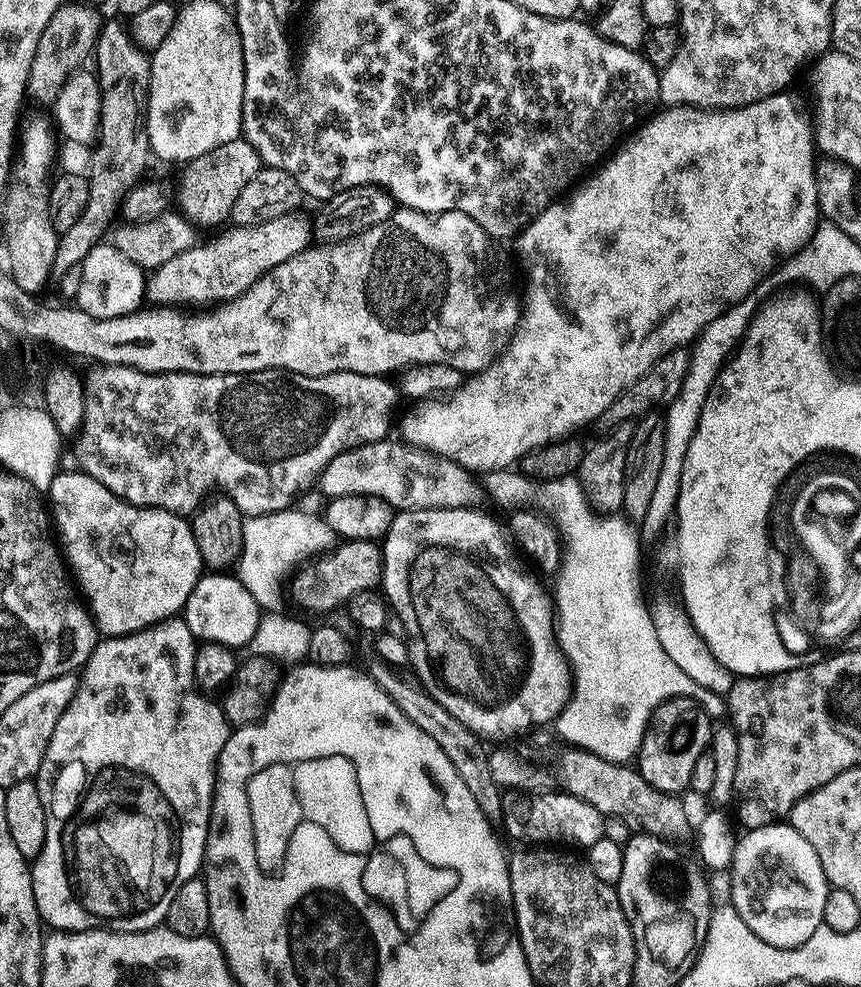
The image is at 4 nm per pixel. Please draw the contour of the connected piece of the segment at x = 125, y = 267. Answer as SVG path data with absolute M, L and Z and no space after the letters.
M99 242L87 254L81 265L82 282L74 297L75 307L99 320L118 318L137 311L146 300L146 272L111 242Z

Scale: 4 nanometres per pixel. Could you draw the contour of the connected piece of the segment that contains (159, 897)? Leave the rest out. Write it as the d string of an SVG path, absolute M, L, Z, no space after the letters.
M173 618L171 620L163 620L160 624L152 624L140 632L132 632L129 636L110 636L101 639L97 643L95 650L90 654L90 658L84 663L84 667L78 676L74 698L66 706L62 718L58 720L58 726L54 726L54 734L50 738L50 746L46 746L46 754L42 758L42 766L40 767L40 772L44 774L47 772L56 772L56 777L52 780L52 793L47 793L46 796L46 807L48 809L48 813L46 814L46 842L42 846L40 853L36 856L36 859L31 861L30 864L32 869L32 885L34 886L34 902L38 906L41 921L45 925L53 924L51 927L56 930L64 929L70 932L83 932L86 928L86 923L84 924L85 908L90 915L97 916L100 919L97 921L100 922L124 920L122 928L126 932L141 932L147 928L155 928L165 923L168 911L170 910L170 902L174 902L174 894L178 894L178 890L182 890L184 883L187 880L193 879L201 871L204 863L204 843L208 837L208 823L210 822L210 814L212 813L212 794L216 790L216 764L220 761L220 755L228 741L230 725L228 719L224 716L223 707L217 701L215 704L214 701L207 700L204 697L207 695L203 691L198 690L196 675L194 674L194 658L196 657L197 647L198 640L195 636L192 636L187 622L183 618Z

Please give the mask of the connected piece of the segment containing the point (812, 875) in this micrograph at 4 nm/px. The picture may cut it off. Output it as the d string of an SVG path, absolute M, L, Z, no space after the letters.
M777 822L761 828L745 831L735 841L735 852L732 856L730 873L732 872L732 897L730 903L738 910L742 922L758 934L770 946L775 948L799 948L812 937L814 930L824 923L824 907L830 891L826 874L822 870L822 862L818 862L818 854L814 854L814 846L792 828L791 823Z

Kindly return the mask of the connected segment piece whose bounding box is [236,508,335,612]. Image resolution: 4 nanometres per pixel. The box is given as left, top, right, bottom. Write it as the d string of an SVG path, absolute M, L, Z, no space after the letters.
M298 508L247 517L243 528L243 550L238 561L237 577L252 594L260 609L266 612L279 611L278 578L274 573L294 567L307 555L307 558L321 555L329 549L328 539L334 535L321 515L302 512Z

